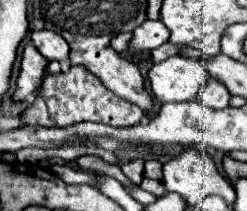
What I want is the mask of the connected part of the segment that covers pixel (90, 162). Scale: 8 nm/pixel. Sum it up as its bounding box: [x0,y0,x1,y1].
[75,156,131,184]

